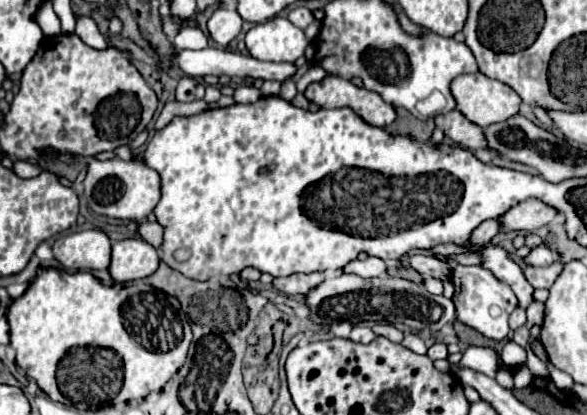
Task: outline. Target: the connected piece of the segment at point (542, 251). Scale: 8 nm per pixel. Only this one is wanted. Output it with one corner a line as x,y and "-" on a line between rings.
541,244
541,246
533,248
533,250
523,258
523,262
529,264
529,266
549,266
549,264
555,262
555,254
553,254
545,244

